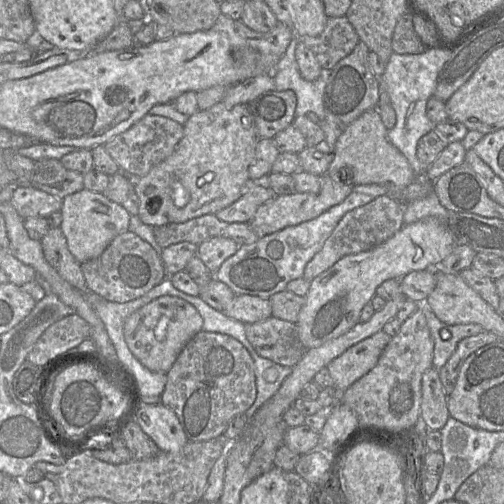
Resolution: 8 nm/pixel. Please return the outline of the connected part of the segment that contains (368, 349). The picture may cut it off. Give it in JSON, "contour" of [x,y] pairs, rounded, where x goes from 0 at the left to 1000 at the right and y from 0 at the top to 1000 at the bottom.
{"contour":[[[756,655],[661,712],[647,730],[663,756],[663,768],[687,774],[728,742],[748,722],[776,671]]]}

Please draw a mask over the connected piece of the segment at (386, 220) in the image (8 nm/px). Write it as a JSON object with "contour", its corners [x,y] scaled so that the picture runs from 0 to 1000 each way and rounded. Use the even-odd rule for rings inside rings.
{"contour":[[[770,387],[750,389],[736,401],[688,421],[649,472],[639,494],[609,522],[599,552],[617,560],[679,510],[730,498],[760,484],[788,462],[800,446],[802,413]]]}

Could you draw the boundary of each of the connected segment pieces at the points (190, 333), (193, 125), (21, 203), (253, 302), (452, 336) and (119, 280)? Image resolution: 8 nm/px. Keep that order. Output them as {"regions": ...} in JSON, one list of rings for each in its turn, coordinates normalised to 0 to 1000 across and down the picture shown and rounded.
{"regions":[[[[341,587],[315,589],[260,623],[246,641],[246,671],[262,702],[298,736],[331,740],[367,685],[401,657],[403,633],[377,601]]],[[[435,202],[375,230],[363,254],[363,272],[341,308],[304,331],[292,347],[266,357],[266,377],[276,395],[274,431],[284,444],[302,452],[427,427],[468,401],[496,365],[494,329],[506,310],[514,274],[492,208],[474,206],[450,214]]],[[[38,367],[22,395],[26,411],[46,433],[93,431],[99,423],[119,419],[123,395],[97,383]]],[[[468,585],[444,623],[490,645],[540,627],[540,607],[534,595],[510,587]]],[[[841,601],[839,621],[861,679],[859,726],[869,734],[885,722],[917,673],[962,657],[942,641],[889,645],[867,631]]],[[[258,458],[228,470],[196,510],[163,522],[161,536],[173,575],[226,601],[282,589],[331,552],[319,506]]]]}

